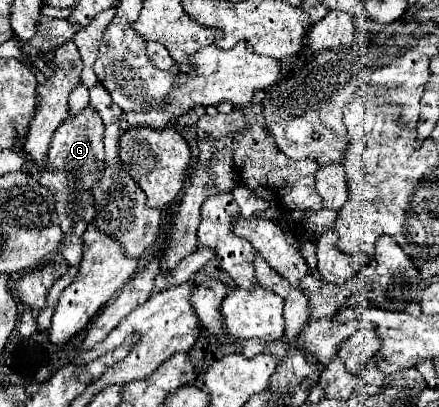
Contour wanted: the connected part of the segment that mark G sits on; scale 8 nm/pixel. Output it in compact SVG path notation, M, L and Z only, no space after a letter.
M86 107L82 113L78 113L74 119L66 119L54 133L46 167L42 173L36 173L36 179L48 187L54 193L56 199L56 213L60 221L60 229L64 233L62 239L62 257L68 267L78 267L82 257L82 235L88 227L88 223L94 219L94 197L90 193L92 185L98 181L102 171L102 157L104 157L104 143L102 143L104 123L96 109Z

